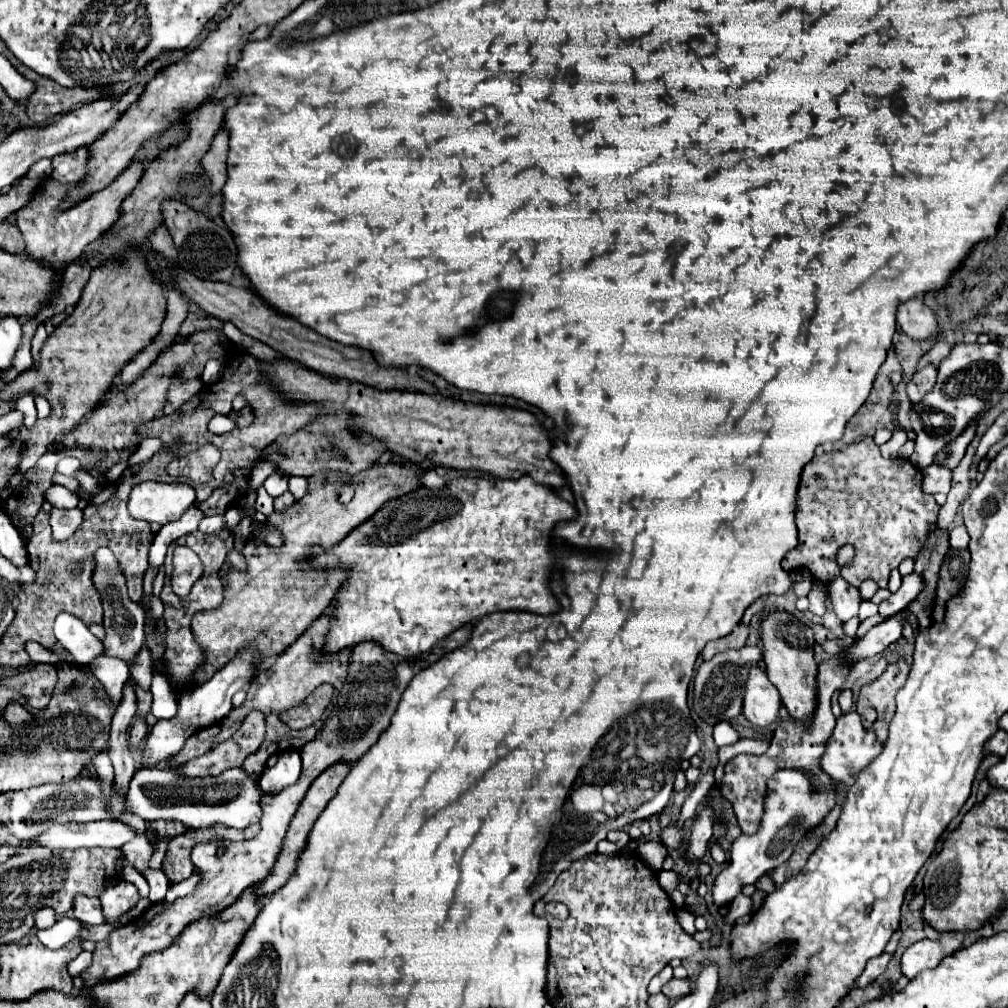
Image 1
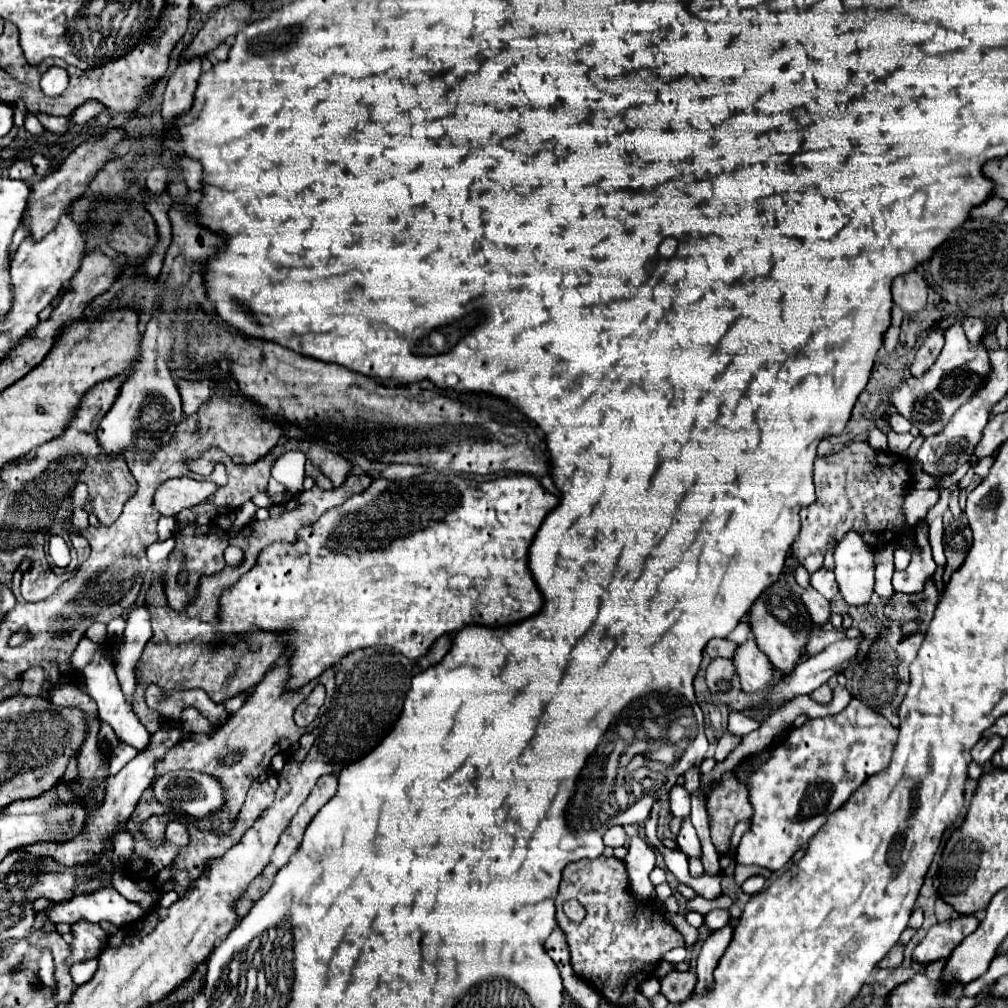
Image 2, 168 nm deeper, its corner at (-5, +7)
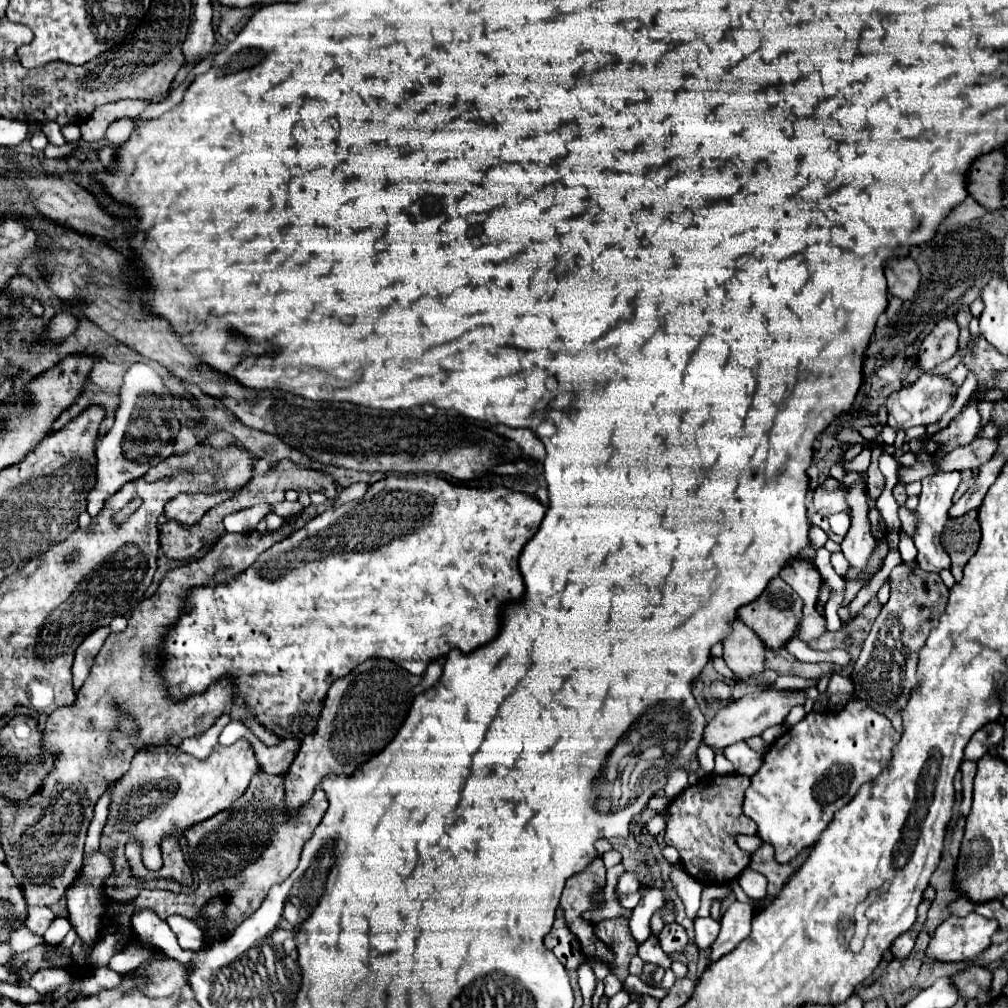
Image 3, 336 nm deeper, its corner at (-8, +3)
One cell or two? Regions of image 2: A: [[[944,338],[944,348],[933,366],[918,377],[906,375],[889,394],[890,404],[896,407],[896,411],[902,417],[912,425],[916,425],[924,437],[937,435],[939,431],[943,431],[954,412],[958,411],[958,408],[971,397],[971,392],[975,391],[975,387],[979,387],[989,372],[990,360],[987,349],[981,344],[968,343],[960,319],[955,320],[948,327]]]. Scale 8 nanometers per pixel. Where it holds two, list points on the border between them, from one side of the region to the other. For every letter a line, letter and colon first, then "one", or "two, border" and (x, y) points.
A: one

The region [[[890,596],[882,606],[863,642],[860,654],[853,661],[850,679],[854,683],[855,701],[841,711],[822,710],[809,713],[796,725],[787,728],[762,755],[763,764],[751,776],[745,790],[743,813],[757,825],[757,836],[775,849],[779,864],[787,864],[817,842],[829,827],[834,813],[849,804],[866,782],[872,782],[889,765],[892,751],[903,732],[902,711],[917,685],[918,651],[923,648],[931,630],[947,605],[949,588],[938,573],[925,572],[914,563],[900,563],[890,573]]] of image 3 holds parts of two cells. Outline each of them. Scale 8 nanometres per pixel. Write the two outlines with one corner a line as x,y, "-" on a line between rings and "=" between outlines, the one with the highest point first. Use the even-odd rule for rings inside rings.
900,563
890,573
890,596
882,606
879,617
873,622
870,633
863,642
860,654
853,661
853,673
850,679
854,683
856,699
885,715
895,731
903,732
902,711
905,709
913,688
917,685
916,670
918,667
918,651
923,648
931,630
939,624
939,618
947,605
949,588
945,586
938,573
925,572
914,563
=
856,699
841,711
822,710
809,713
796,725
787,728
762,755
763,764
751,776
745,790
743,813
757,825
757,836
775,849
779,864
787,864
817,842
825,828
829,827
834,813
849,804
866,782
872,782
889,765
892,751
900,741
901,734
895,731
891,721

